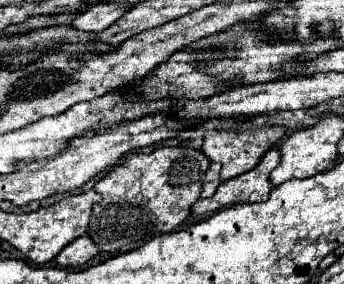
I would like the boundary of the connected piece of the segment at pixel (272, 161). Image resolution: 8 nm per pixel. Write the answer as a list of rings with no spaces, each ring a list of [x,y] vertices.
[[[271,147],[269,153],[265,153],[265,157],[253,167],[253,171],[223,181],[213,197],[199,199],[193,205],[193,213],[203,215],[203,213],[215,213],[223,207],[231,207],[237,203],[265,201],[273,189],[269,175],[277,165],[279,165],[279,147]]]

